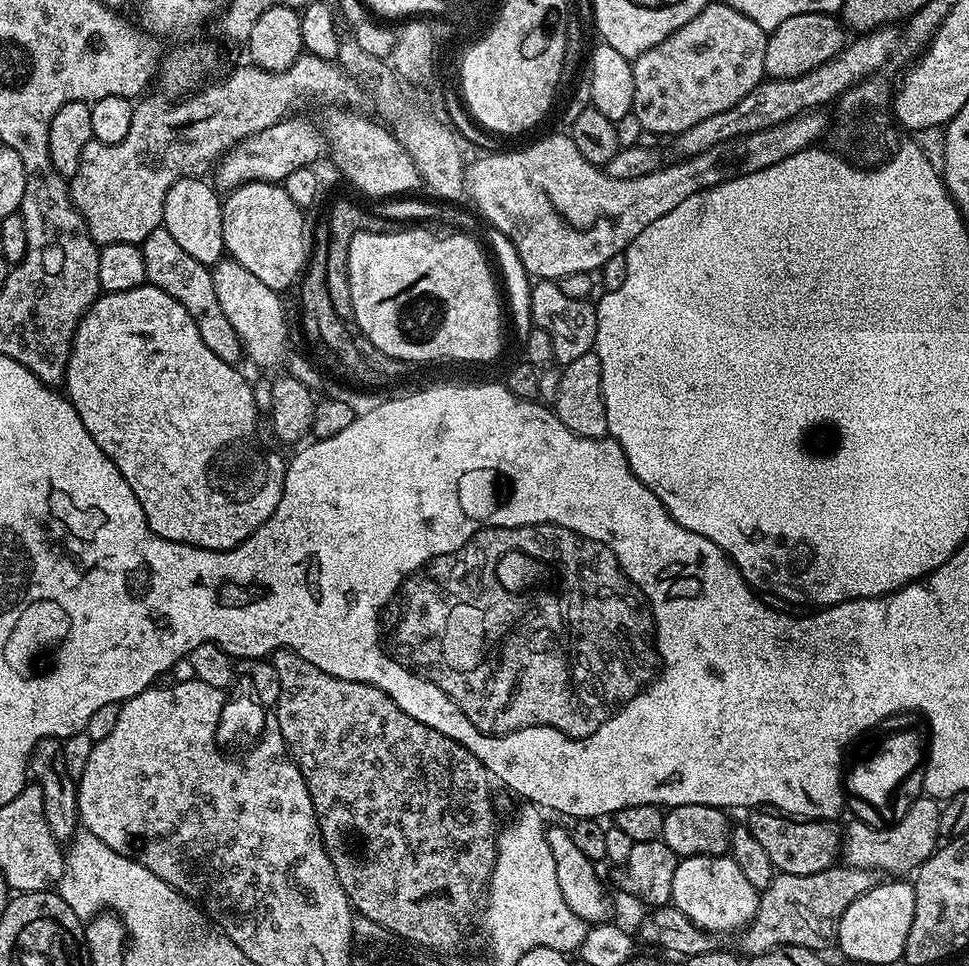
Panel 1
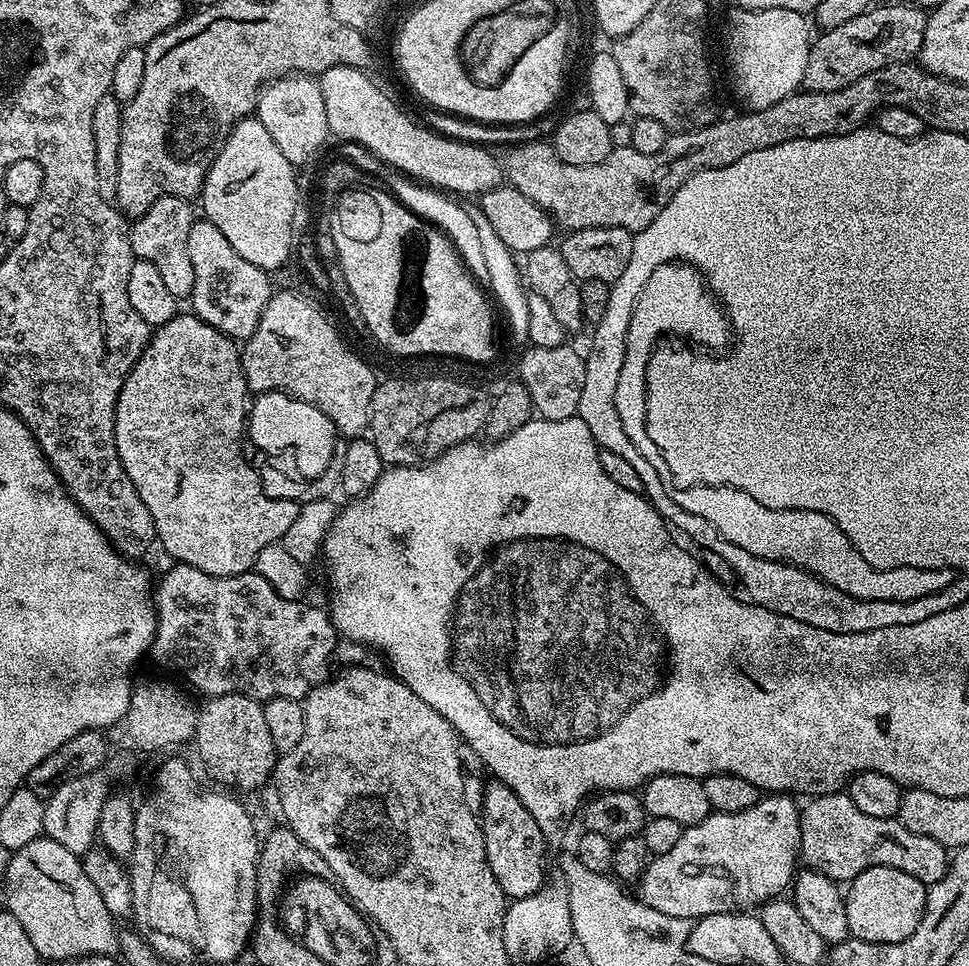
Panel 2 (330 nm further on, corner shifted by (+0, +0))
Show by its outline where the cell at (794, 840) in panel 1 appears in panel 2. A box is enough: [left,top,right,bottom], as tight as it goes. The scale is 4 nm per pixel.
[800,791,950,886]

